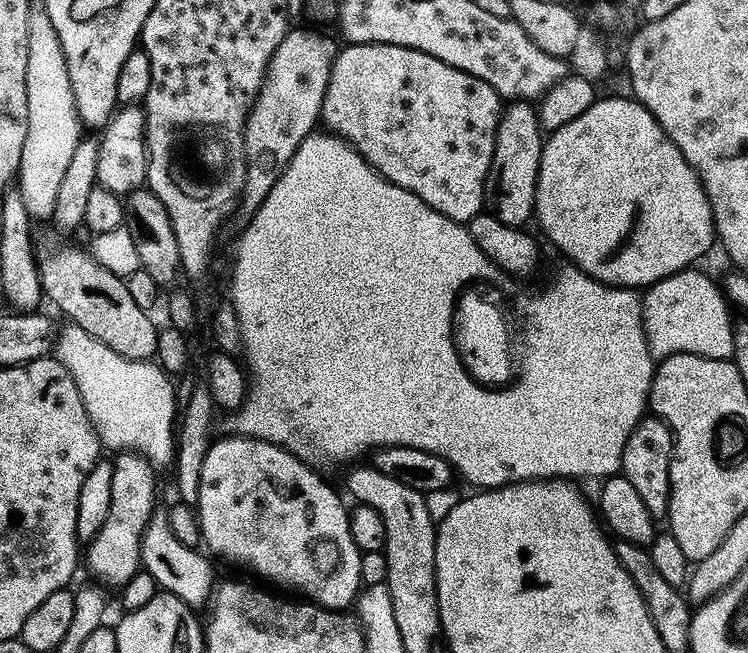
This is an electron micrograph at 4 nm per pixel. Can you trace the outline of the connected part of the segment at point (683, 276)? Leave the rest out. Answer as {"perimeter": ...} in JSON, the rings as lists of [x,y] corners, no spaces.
{"perimeter":[[[700,262],[688,264],[643,293],[644,333],[653,357],[663,358],[679,352],[698,354],[711,360],[731,357],[730,299],[719,278],[702,265]]]}

